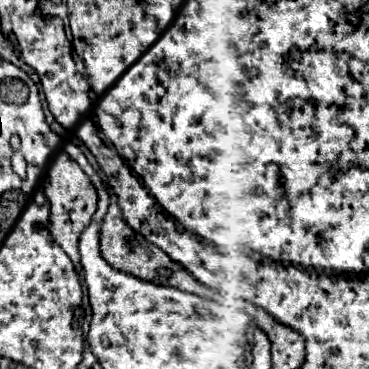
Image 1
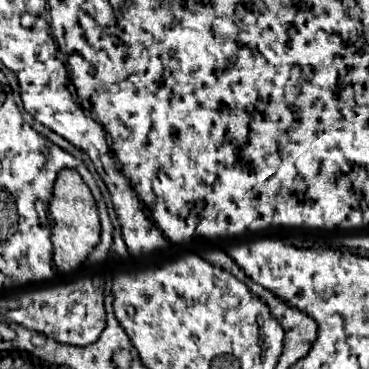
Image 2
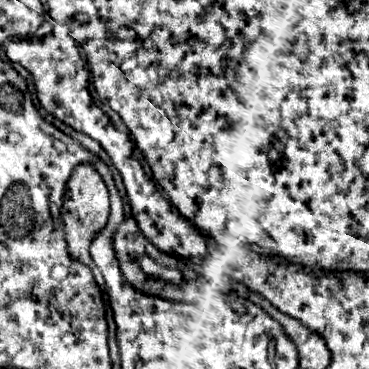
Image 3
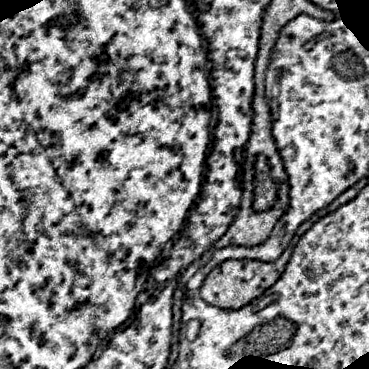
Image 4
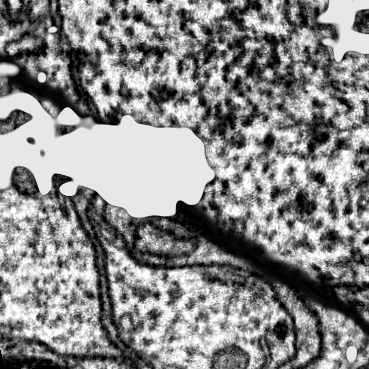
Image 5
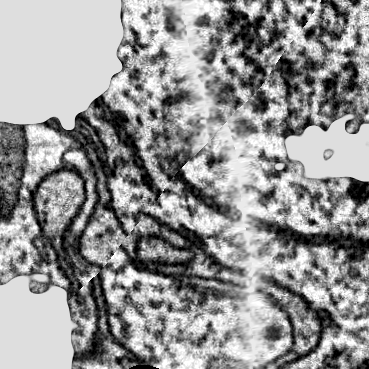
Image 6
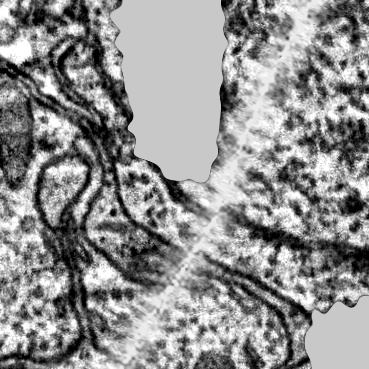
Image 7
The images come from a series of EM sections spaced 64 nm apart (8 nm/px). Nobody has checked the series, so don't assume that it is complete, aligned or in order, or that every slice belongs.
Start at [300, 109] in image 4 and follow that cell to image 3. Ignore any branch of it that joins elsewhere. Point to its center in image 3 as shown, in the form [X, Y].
[207, 352]

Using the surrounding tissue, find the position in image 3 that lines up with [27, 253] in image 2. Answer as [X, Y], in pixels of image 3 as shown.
[42, 248]

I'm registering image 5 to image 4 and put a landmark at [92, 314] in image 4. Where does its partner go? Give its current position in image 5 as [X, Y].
[97, 61]

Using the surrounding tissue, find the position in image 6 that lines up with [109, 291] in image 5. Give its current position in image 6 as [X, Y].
[110, 299]

